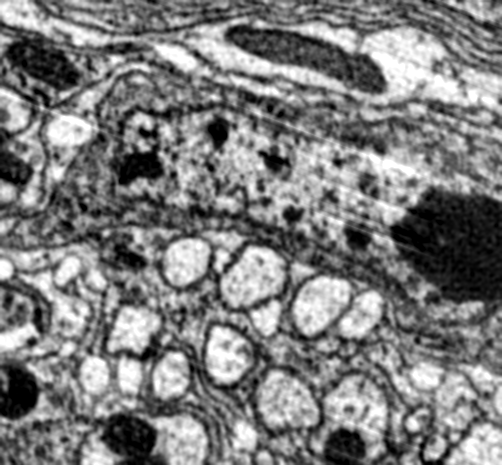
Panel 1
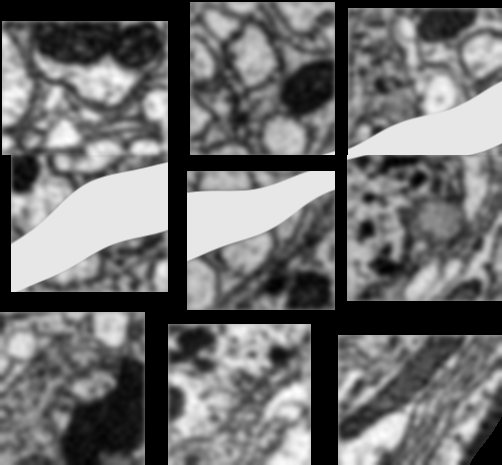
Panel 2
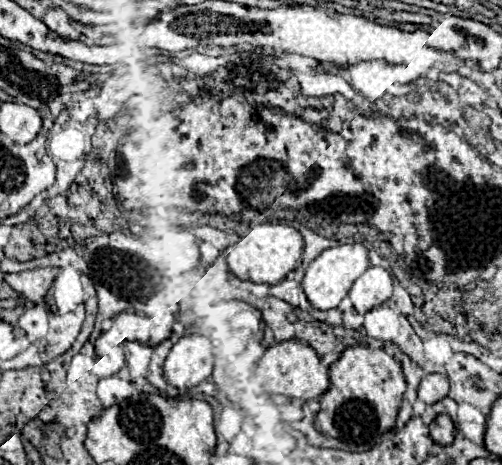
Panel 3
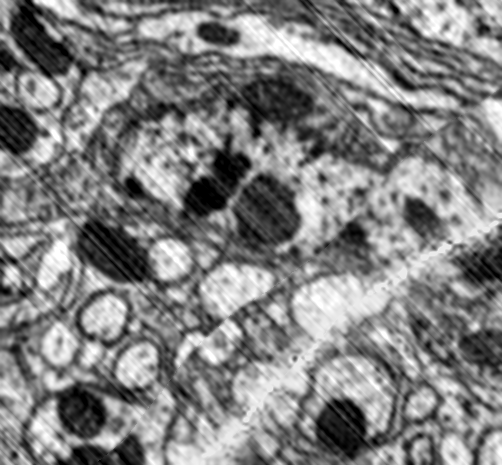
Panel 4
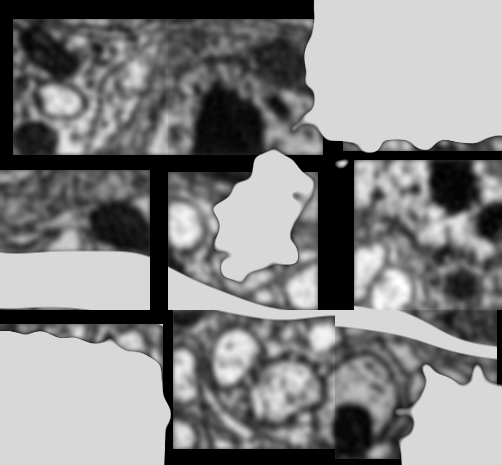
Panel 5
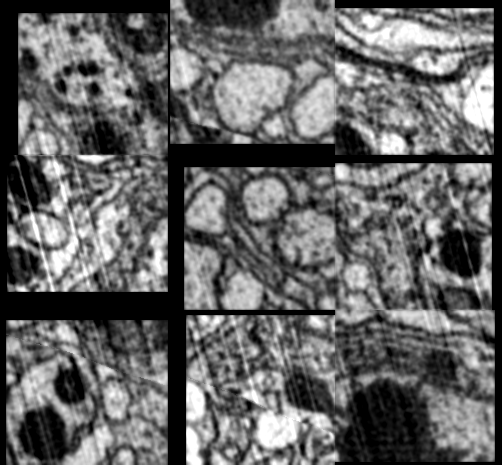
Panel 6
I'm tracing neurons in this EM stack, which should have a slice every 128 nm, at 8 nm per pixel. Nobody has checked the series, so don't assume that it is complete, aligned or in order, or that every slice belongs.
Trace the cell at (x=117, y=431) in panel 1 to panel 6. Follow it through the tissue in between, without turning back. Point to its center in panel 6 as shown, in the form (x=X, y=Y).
(x=474, y=285)

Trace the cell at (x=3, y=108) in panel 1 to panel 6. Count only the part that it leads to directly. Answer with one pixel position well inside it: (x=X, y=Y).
(x=40, y=227)

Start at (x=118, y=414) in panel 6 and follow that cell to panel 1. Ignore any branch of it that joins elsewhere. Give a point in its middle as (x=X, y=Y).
(x=420, y=419)

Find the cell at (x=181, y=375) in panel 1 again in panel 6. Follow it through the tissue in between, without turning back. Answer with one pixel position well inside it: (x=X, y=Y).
(x=207, y=215)

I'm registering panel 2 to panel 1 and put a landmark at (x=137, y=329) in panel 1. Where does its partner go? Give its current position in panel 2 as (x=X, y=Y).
(x=247, y=55)

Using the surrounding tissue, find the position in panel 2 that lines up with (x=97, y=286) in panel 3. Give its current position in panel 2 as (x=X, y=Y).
(x=317, y=61)

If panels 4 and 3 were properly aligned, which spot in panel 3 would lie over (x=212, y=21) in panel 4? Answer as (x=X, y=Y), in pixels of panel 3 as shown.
(x=186, y=8)

